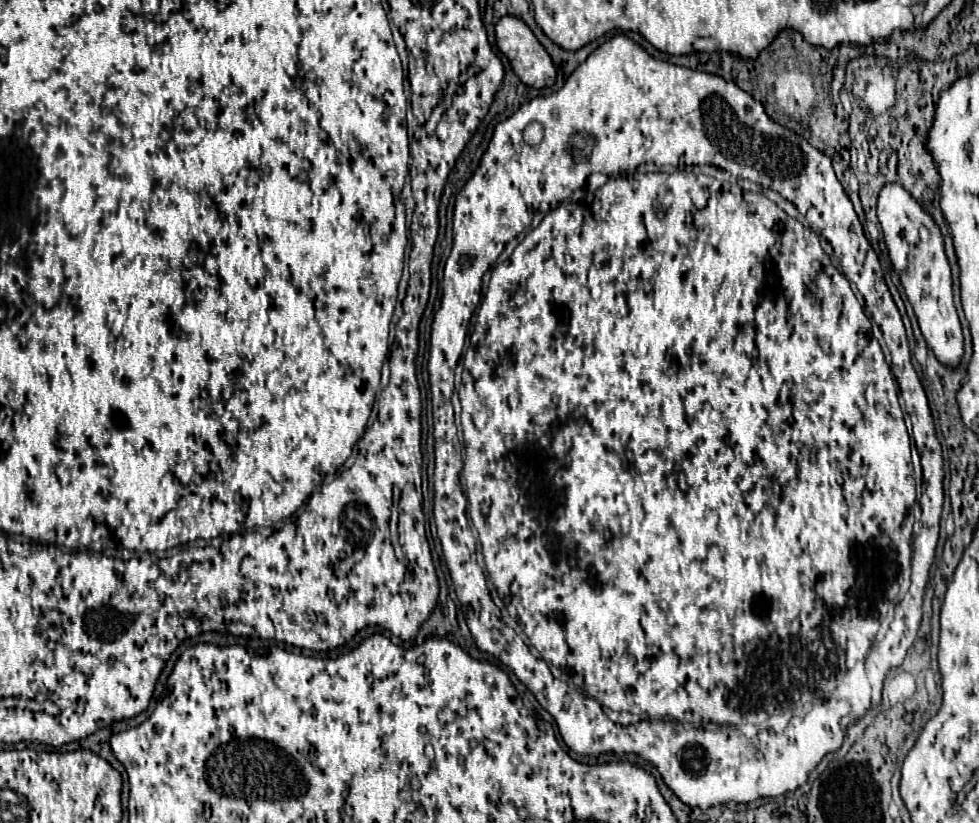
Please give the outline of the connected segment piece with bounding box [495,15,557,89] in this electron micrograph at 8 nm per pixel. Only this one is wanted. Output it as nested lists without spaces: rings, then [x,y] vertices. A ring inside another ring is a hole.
[[[503,17],[497,25],[495,25],[495,35],[497,35],[497,47],[499,51],[509,59],[515,75],[521,79],[521,83],[535,87],[535,89],[543,89],[543,87],[551,87],[555,83],[555,65],[549,57],[549,53],[545,51],[545,47],[537,41],[537,37],[531,33],[531,29],[517,17]]]

